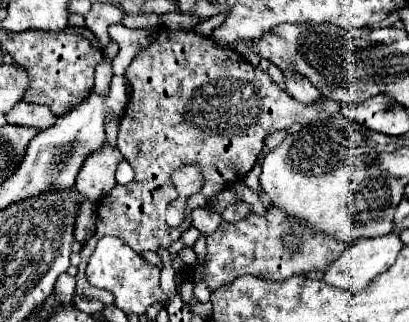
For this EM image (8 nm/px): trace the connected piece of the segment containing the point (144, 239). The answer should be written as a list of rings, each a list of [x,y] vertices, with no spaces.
[[[159,27],[157,29],[157,39],[153,39],[147,47],[143,47],[131,65],[125,71],[125,79],[131,83],[131,101],[129,107],[125,109],[125,115],[121,117],[119,123],[119,135],[117,135],[117,147],[121,155],[129,161],[129,165],[135,171],[135,179],[129,185],[115,185],[97,205],[97,229],[93,237],[83,245],[81,249],[81,265],[77,273],[77,287],[75,295],[87,297],[87,299],[97,299],[105,305],[113,305],[113,295],[109,293],[99,293],[97,287],[93,287],[85,279],[85,267],[87,261],[93,253],[93,247],[97,241],[105,235],[119,237],[125,241],[133,251],[143,253],[145,249],[157,251],[157,247],[167,247],[173,241],[181,237],[185,229],[191,227],[191,213],[185,215],[185,221],[179,227],[169,227],[165,223],[165,209],[171,201],[177,199],[177,191],[169,181],[169,173],[177,169],[179,165],[185,163],[199,163],[205,171],[205,185],[203,189],[187,199],[187,211],[205,207],[207,199],[215,197],[219,191],[223,191],[229,183],[245,177],[261,151],[263,139],[275,131],[275,129],[287,129],[295,123],[299,125],[309,125],[317,119],[329,119],[333,117],[339,109],[341,103],[321,97],[315,103],[299,103],[297,99],[289,97],[265,71],[257,69],[249,61],[245,61],[237,51],[229,47],[219,47],[213,39],[207,39],[195,31],[185,31],[185,29],[167,29]]]

